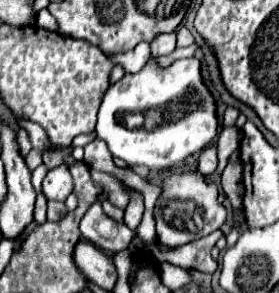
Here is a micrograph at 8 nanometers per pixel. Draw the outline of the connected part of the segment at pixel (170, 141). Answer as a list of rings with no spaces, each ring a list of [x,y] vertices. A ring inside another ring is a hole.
[[[150,56],[150,60],[140,72],[124,74],[124,78],[120,78],[116,84],[108,88],[98,110],[96,136],[108,144],[112,156],[122,158],[128,166],[138,164],[150,170],[166,170],[166,168],[172,168],[174,164],[184,162],[192,154],[200,154],[218,134],[218,128],[220,128],[220,122],[216,114],[216,102],[210,88],[200,76],[200,60],[192,56],[192,58],[174,60],[170,66],[160,66],[156,58]],[[190,94],[198,96],[200,102],[194,104]],[[176,98],[178,100],[188,98],[190,102],[190,108],[182,120],[168,122],[160,128],[154,128],[152,132],[146,132],[144,128],[138,128],[138,130],[126,128],[126,122],[124,122],[126,114],[146,112],[150,108],[168,108],[168,104]]]

